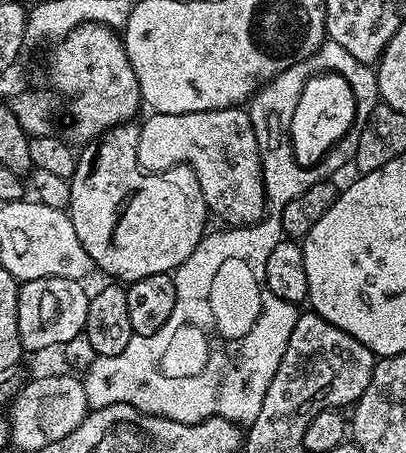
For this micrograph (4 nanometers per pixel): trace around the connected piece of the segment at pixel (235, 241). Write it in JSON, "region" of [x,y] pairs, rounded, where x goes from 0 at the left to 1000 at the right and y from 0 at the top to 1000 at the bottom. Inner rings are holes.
{"region":[[[805,86],[764,124],[709,143],[685,168],[645,188],[621,210],[611,227],[611,247],[631,298],[648,382],[655,430],[650,477],[616,499],[542,501],[534,514],[515,512],[495,528],[468,572],[458,572],[458,581],[429,596],[433,667],[429,687],[419,704],[409,704],[399,731],[379,731],[379,740],[367,744],[330,740],[296,784],[268,790],[236,786],[232,801],[222,801],[222,810],[204,817],[202,839],[219,905],[273,894],[318,894],[352,912],[429,925],[461,938],[520,921],[544,921],[574,929],[586,940],[608,943],[626,925],[635,925],[645,881],[655,881],[655,861],[675,839],[685,801],[695,801],[695,784],[704,784],[704,757],[714,757],[714,731],[724,731],[724,713],[734,698],[732,675],[722,667],[685,660],[685,651],[675,651],[675,642],[665,642],[655,625],[655,572],[665,572],[665,554],[675,554],[675,545],[685,545],[685,536],[700,523],[700,503],[692,497],[695,466],[773,404],[825,393],[825,382],[845,364],[865,366],[874,358],[892,280],[901,276],[911,247],[936,227],[933,216],[924,150],[901,139],[882,139],[882,130],[862,121],[862,113]],[[788,161],[830,161],[852,174],[872,210],[874,263],[862,287],[830,313],[825,327],[810,331],[796,358],[756,371],[739,366],[727,353],[712,287],[727,201],[744,196],[764,172]]]}

